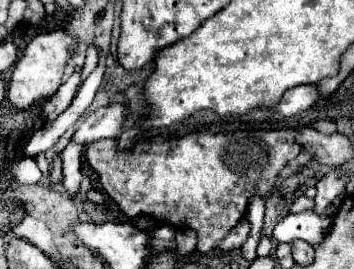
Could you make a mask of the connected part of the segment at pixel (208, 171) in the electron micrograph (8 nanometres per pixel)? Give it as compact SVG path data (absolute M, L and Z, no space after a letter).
M236 130L220 134L194 132L164 142L142 142L130 150L118 150L116 140L100 140L86 148L86 162L98 174L104 192L128 218L148 214L178 228L192 228L198 232L196 248L200 252L210 252L244 216L248 200L254 194L254 184L260 184L258 194L262 198L274 192L276 176L282 172L284 164L300 154L300 144L294 136L294 130Z

